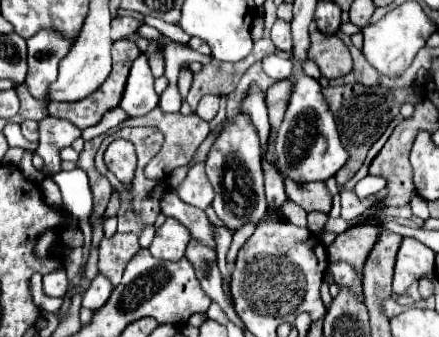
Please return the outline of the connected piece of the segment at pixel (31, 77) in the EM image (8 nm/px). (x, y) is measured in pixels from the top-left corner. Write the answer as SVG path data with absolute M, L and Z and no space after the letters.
M41 29L37 35L27 39L29 73L25 85L35 99L47 101L47 89L57 79L59 61L69 53L73 43L75 37L67 37L55 29Z

